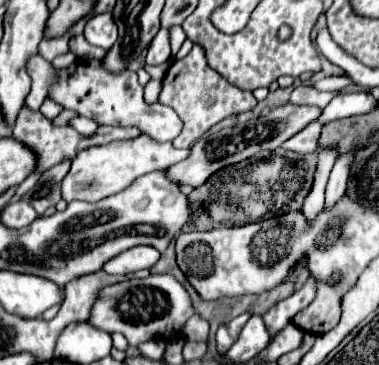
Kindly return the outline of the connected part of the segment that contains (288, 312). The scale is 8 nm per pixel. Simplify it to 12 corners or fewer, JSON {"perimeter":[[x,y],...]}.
{"perimeter":[[313,280],[261,316],[273,338],[313,300]]}

